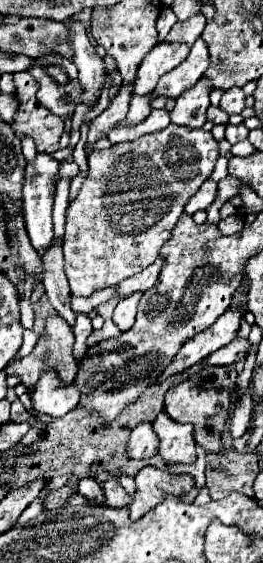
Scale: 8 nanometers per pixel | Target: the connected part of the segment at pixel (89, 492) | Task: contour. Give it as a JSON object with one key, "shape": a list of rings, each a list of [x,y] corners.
{"shape":[[[84,479],[78,483],[78,493],[90,503],[90,505],[104,505],[104,491],[96,483],[96,479]]]}

